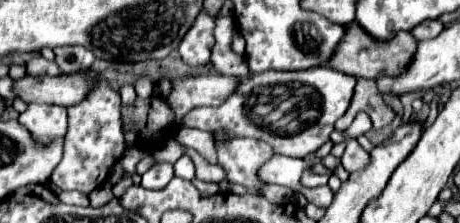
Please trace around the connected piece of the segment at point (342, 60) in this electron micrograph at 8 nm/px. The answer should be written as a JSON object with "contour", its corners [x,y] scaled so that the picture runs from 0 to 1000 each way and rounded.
{"contour":[[[763,99],[750,117],[746,170],[733,197],[728,242],[707,278],[707,296],[750,332],[767,332],[776,350],[785,341],[785,350],[815,359],[824,332],[867,332],[872,305],[880,305],[885,278],[893,269],[902,206],[907,206],[907,179],[889,143],[863,143],[850,179],[815,179],[776,99]]]}

